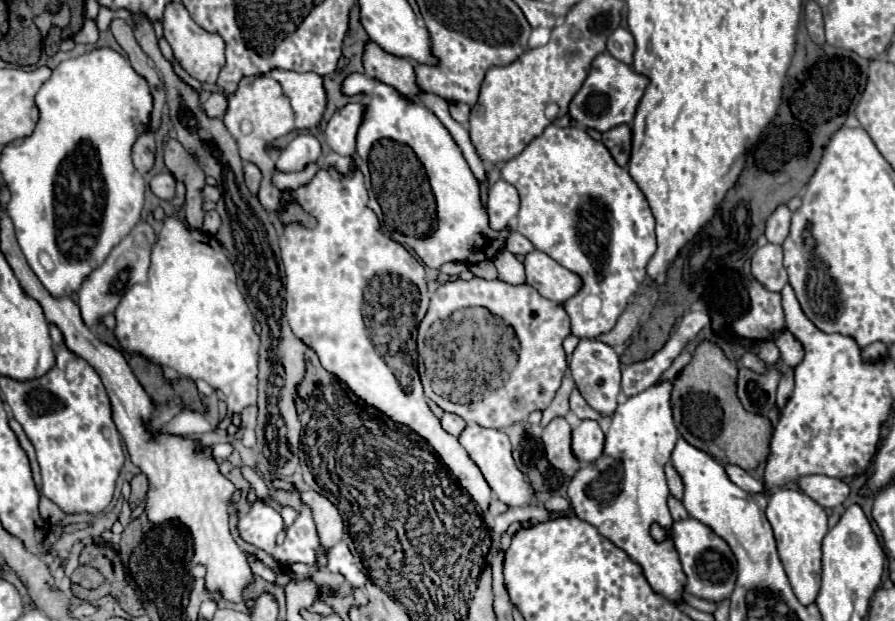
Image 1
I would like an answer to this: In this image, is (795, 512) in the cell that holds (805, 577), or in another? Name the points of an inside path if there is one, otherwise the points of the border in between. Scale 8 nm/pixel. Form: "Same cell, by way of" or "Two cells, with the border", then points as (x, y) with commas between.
Same cell, by way of (806, 567), (808, 514)

